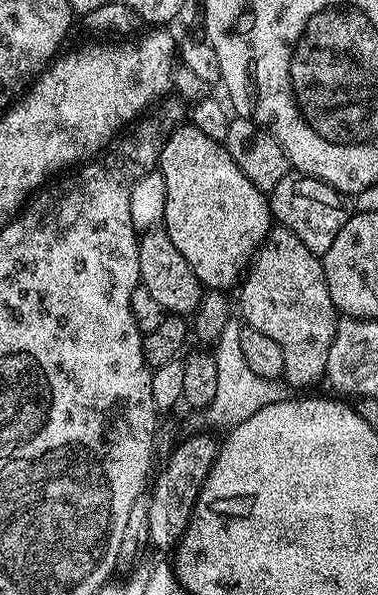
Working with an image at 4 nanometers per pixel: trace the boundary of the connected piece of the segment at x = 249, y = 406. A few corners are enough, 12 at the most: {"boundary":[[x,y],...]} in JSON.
{"boundary":[[231,316],[213,347],[211,414],[237,426],[292,399],[284,378],[259,377],[244,359],[244,320]]}

